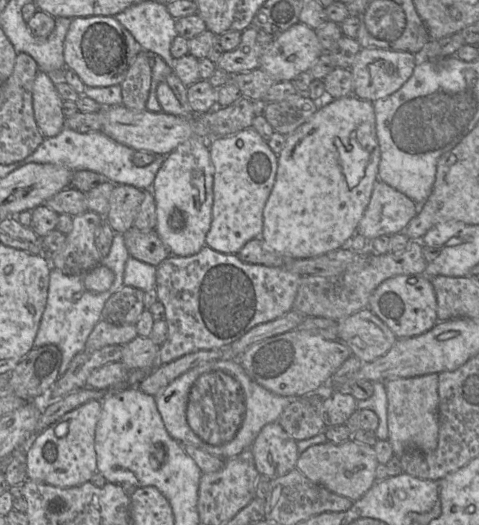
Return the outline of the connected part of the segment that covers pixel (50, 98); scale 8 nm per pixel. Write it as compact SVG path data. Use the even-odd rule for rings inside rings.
M39 71L33 85L33 109L36 123L44 138L55 137L64 128L63 100L54 80Z

